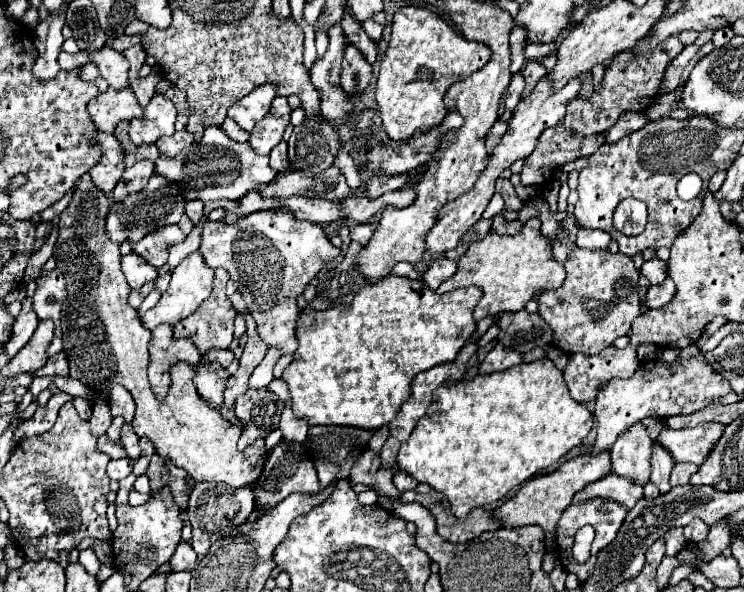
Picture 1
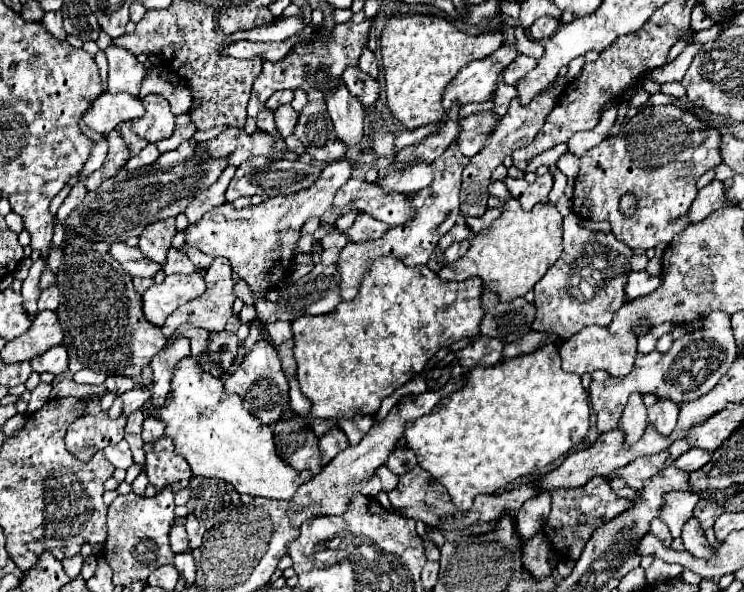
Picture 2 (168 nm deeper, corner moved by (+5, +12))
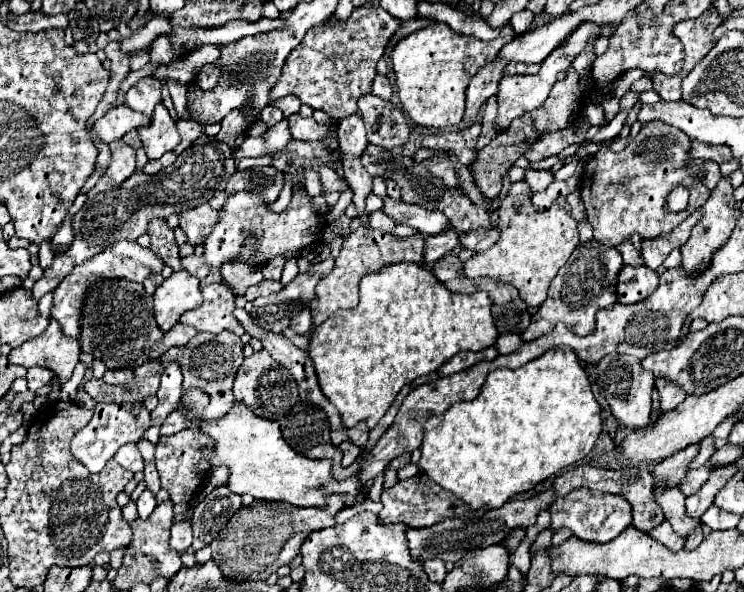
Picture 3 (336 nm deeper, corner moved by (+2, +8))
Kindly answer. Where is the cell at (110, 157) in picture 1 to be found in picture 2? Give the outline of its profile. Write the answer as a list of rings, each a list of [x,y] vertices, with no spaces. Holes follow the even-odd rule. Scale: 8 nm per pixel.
[[[112,130],[112,132],[106,136],[106,139],[108,146],[110,146],[108,156],[106,156],[106,162],[102,164],[102,168],[98,168],[96,172],[92,172],[92,174],[84,180],[86,190],[98,188],[98,184],[102,184],[102,180],[106,180],[108,176],[114,176],[114,174],[126,164],[126,160],[130,160],[130,150],[128,150],[128,146],[124,144],[124,140],[122,140],[122,136],[118,134],[117,130]]]

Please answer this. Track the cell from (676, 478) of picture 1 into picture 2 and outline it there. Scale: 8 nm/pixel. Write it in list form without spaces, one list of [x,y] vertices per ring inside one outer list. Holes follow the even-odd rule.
[[[692,448],[692,450],[686,452],[684,456],[676,458],[676,460],[674,460],[674,466],[680,468],[680,470],[684,470],[684,472],[694,472],[694,470],[702,468],[704,464],[708,464],[710,458],[712,458],[712,452],[706,452],[706,450],[702,450],[702,448]]]

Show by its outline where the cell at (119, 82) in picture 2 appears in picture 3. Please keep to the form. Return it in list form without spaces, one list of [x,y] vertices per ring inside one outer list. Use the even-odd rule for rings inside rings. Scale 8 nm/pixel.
[[[155,76],[141,78],[135,86],[131,86],[125,94],[125,104],[137,112],[143,112],[151,118],[155,104],[161,102],[161,84]]]

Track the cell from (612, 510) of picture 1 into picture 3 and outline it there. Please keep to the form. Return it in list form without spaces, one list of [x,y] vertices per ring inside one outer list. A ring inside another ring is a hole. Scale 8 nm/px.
[[[577,488],[563,498],[557,498],[551,508],[551,530],[557,532],[561,528],[569,528],[571,534],[579,540],[587,542],[609,542],[619,536],[633,520],[631,506],[623,496],[617,494],[603,494],[589,488]]]

